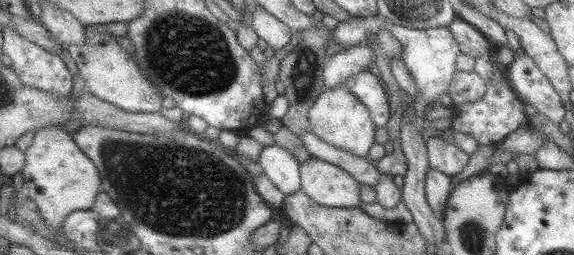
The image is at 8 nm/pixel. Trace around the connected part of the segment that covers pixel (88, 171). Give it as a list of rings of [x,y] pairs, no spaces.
[[[55,125],[39,128],[23,155],[25,166],[19,171],[23,175],[23,195],[40,211],[51,235],[72,211],[91,209],[101,191],[101,178],[95,165],[73,143],[69,133]]]

